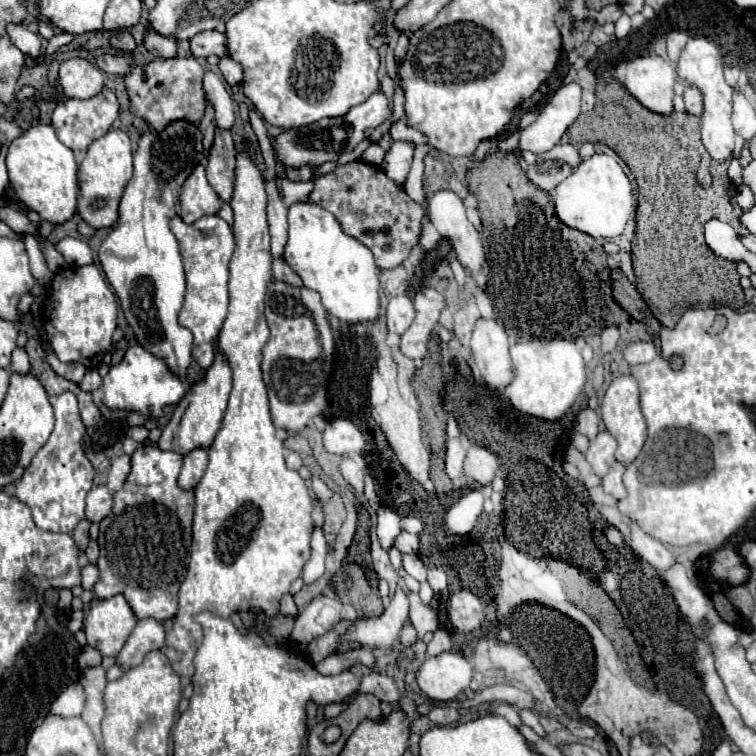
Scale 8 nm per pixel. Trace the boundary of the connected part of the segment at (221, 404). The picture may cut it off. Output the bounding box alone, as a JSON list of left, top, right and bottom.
[158,352,232,456]

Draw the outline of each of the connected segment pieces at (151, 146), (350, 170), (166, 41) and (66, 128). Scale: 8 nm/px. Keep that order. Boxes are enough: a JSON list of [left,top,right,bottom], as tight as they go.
[[98,120,202,376],[308,160,424,268],[144,30,176,58],[52,88,118,152]]

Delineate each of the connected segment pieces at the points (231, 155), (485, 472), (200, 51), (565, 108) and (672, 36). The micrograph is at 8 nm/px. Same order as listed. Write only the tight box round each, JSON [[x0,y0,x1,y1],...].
[[206,128,236,202],[464,448,498,484],[190,30,226,58],[518,82,582,154],[666,32,690,62]]

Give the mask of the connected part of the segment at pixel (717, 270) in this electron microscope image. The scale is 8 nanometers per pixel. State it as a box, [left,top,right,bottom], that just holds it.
[568,78,750,328]

